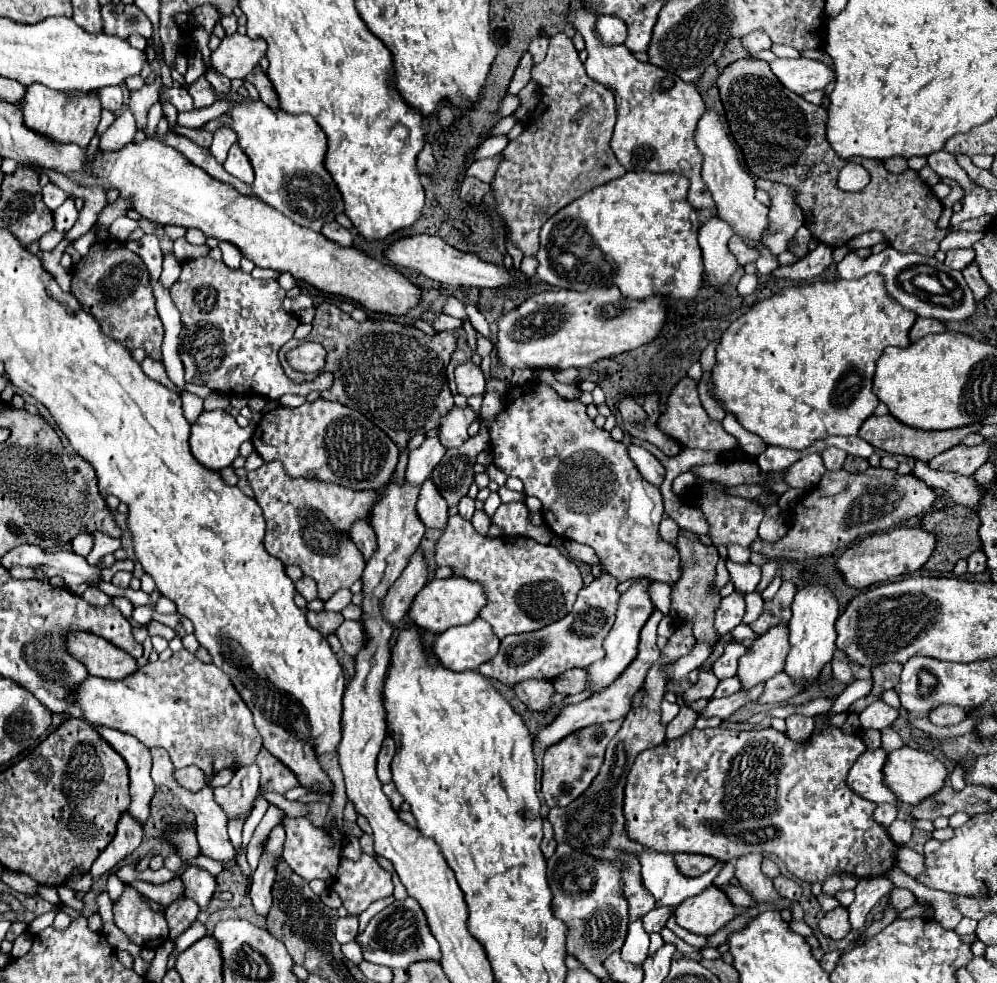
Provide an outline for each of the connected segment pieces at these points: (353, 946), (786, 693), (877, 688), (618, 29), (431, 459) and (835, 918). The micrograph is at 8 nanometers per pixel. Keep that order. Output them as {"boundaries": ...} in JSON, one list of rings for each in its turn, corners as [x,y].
{"boundaries":[[[[357,942],[343,944],[343,946],[341,946],[341,952],[343,952],[343,956],[345,956],[347,960],[351,960],[351,962],[355,962],[355,964],[359,964],[359,962],[363,960],[363,956],[361,956],[361,946],[359,946]]],[[[781,672],[765,682],[765,690],[759,696],[757,704],[779,704],[795,694],[797,694],[797,690],[791,686],[791,678],[787,678],[787,674]]],[[[885,662],[885,664],[877,664],[871,668],[871,674],[873,674],[873,690],[871,694],[879,696],[881,692],[885,690],[891,690],[893,686],[897,686],[899,682],[899,670],[901,670],[901,664],[897,662]]],[[[599,16],[595,22],[595,34],[599,34],[603,46],[615,46],[625,42],[627,28],[615,16]]],[[[425,438],[425,442],[409,452],[409,464],[405,478],[411,484],[423,484],[431,470],[439,464],[443,458],[441,454],[441,440],[439,438]]],[[[839,906],[831,912],[827,912],[821,920],[819,920],[819,930],[833,940],[841,940],[845,934],[849,934],[851,924],[847,920],[847,908]]]]}

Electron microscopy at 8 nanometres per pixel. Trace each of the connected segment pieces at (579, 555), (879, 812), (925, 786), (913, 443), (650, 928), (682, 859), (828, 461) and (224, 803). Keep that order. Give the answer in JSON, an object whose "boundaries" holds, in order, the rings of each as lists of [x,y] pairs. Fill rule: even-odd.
{"boundaries":[[[[565,540],[565,550],[569,552],[569,556],[573,560],[581,560],[581,562],[587,562],[589,566],[597,566],[599,564],[599,558],[597,554],[593,552],[593,548],[585,546],[585,544],[577,544],[577,542],[571,542],[571,540]]],[[[877,804],[873,810],[873,820],[881,826],[889,826],[897,816],[897,808],[893,804]]],[[[899,748],[887,754],[887,762],[883,766],[883,784],[897,796],[903,804],[915,804],[921,802],[921,798],[927,798],[935,794],[945,784],[947,770],[943,762],[939,762],[933,754],[915,750],[915,748]]],[[[891,414],[887,416],[869,416],[863,426],[859,428],[859,436],[863,440],[867,440],[871,446],[879,448],[879,450],[885,450],[889,454],[899,454],[899,456],[909,456],[909,458],[915,458],[915,460],[931,460],[933,456],[961,444],[961,440],[975,432],[977,428],[981,428],[981,424],[975,424],[975,426],[965,426],[965,428],[959,428],[959,430],[941,430],[941,432],[925,432],[925,430],[911,430],[909,426],[903,426],[901,422],[897,422],[895,418],[891,418]]],[[[655,908],[655,910],[651,910],[651,912],[647,912],[645,916],[643,916],[643,928],[645,928],[645,932],[661,932],[661,928],[665,926],[665,922],[669,920],[669,916],[673,914],[673,910],[675,908]]],[[[675,854],[673,856],[675,860],[675,866],[677,870],[683,874],[683,876],[701,876],[703,872],[707,872],[709,868],[713,868],[717,862],[715,858],[703,858],[701,854],[695,856],[695,854]]],[[[825,448],[821,452],[821,458],[823,458],[823,464],[827,470],[839,470],[839,468],[843,468],[847,452],[839,450],[839,448]]],[[[255,764],[237,770],[227,786],[215,788],[215,802],[223,808],[227,820],[249,816],[259,790],[259,774],[259,766]]]]}

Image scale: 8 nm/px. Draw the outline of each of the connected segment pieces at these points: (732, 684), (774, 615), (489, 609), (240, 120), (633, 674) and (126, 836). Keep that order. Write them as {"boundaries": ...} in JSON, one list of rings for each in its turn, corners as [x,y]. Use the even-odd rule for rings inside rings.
{"boundaries":[[[[733,676],[733,678],[721,680],[713,696],[715,696],[715,698],[723,698],[723,696],[731,696],[731,694],[735,694],[735,692],[739,692],[739,678]]],[[[783,582],[783,586],[779,588],[779,592],[775,594],[773,600],[765,602],[765,612],[761,614],[759,620],[755,620],[751,624],[751,630],[761,636],[765,634],[769,628],[773,626],[787,626],[791,620],[791,604],[793,604],[793,596],[795,596],[797,588],[791,582]]],[[[459,514],[449,518],[447,528],[437,542],[435,560],[439,566],[451,566],[455,576],[475,580],[483,586],[487,606],[479,616],[493,626],[493,632],[499,638],[533,632],[551,622],[557,622],[571,612],[577,600],[577,592],[583,588],[579,568],[555,546],[545,546],[531,538],[513,536],[489,540],[477,534],[471,522],[463,520]]],[[[251,102],[237,104],[225,112],[229,116],[227,126],[237,134],[239,148],[247,154],[253,172],[253,194],[283,212],[299,226],[321,230],[325,222],[335,220],[343,212],[343,198],[335,190],[335,182],[323,170],[323,154],[327,150],[327,138],[311,114],[289,114],[267,104]]],[[[655,610],[653,616],[649,618],[649,622],[647,622],[647,624],[643,626],[643,630],[641,630],[641,642],[639,642],[639,654],[637,654],[637,658],[631,662],[631,666],[627,666],[627,670],[623,670],[623,674],[619,674],[619,678],[617,678],[615,682],[611,682],[611,686],[607,686],[603,692],[597,692],[595,696],[591,696],[591,698],[587,698],[587,700],[583,700],[583,702],[579,702],[579,704],[567,706],[567,708],[555,718],[553,724],[549,724],[549,726],[545,726],[545,728],[541,728],[541,730],[537,732],[535,738],[539,740],[539,744],[541,744],[543,748],[553,746],[555,742],[559,742],[559,738],[565,738],[567,734],[571,734],[571,732],[575,732],[575,730],[581,730],[581,728],[585,728],[585,726],[603,724],[603,722],[611,722],[611,720],[619,720],[619,718],[625,718],[625,716],[627,716],[627,712],[631,710],[631,700],[633,700],[633,696],[642,688],[649,668],[651,668],[657,661],[657,658],[659,658],[659,648],[657,648],[655,640],[657,640],[657,626],[659,626],[661,618],[663,618],[663,614],[661,614],[659,610]]],[[[125,812],[117,824],[117,834],[111,840],[111,844],[99,854],[99,858],[91,866],[91,878],[93,884],[109,870],[113,870],[123,858],[133,854],[133,850],[141,844],[143,838],[143,826],[137,818],[133,818],[129,812]]]]}

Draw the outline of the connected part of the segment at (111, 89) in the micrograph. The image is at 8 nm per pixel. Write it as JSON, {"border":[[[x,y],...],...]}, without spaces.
{"border":[[[107,86],[99,88],[99,90],[95,90],[95,92],[97,92],[99,102],[101,102],[101,106],[103,106],[105,110],[109,110],[109,112],[113,112],[113,114],[121,112],[124,97],[123,90],[121,90],[119,86]]]}

